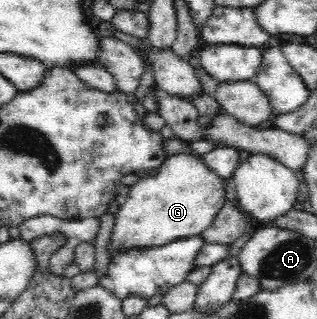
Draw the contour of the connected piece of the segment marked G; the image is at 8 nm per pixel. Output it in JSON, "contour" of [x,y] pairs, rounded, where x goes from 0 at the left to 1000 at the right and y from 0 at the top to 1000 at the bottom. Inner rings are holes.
{"contour":[[[625,483],[530,489],[495,545],[438,561],[382,630],[360,677],[360,718],[344,787],[407,787],[416,777],[505,774],[536,759],[631,737],[672,702],[678,674],[716,633],[716,561],[666,536]]]}

